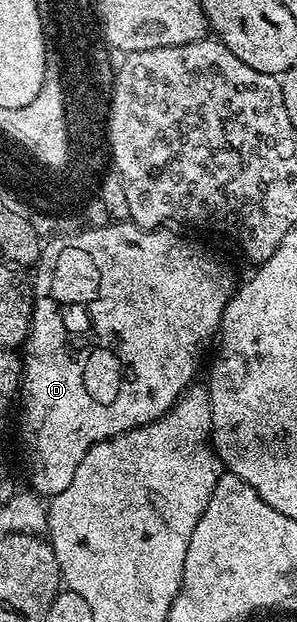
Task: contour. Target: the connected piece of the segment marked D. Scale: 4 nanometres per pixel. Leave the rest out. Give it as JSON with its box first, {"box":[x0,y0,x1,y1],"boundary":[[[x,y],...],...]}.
{"box":[18,219,234,498],"boundary":[[[123,219],[96,228],[84,227],[79,231],[56,235],[43,242],[40,259],[34,269],[36,282],[33,280],[30,285],[32,325],[28,329],[28,338],[24,341],[22,350],[22,388],[18,394],[18,413],[20,409],[20,441],[28,452],[29,463],[32,464],[31,488],[45,498],[57,497],[59,493],[66,491],[66,487],[70,487],[70,479],[74,479],[78,463],[82,463],[92,445],[148,425],[168,412],[185,389],[193,384],[196,361],[203,359],[208,344],[211,341],[213,344],[214,338],[219,334],[224,308],[228,305],[228,298],[234,293],[232,287],[228,288],[232,279],[222,264],[212,257],[204,257],[202,250],[188,249],[184,241],[172,241],[172,231],[168,227],[140,229],[131,220]]]}

